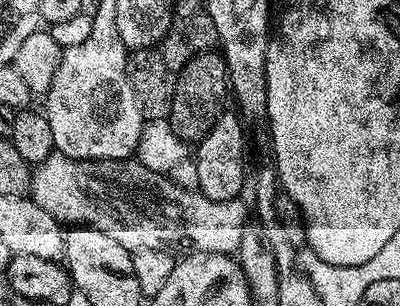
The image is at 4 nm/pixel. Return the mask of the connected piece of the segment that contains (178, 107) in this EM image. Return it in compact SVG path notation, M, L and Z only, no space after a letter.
M201 57L186 65L182 73L178 73L178 81L174 81L174 93L171 94L166 122L174 141L185 148L199 148L200 144L206 141L206 137L210 137L210 133L229 114L230 90L225 68L219 58L208 58Z

